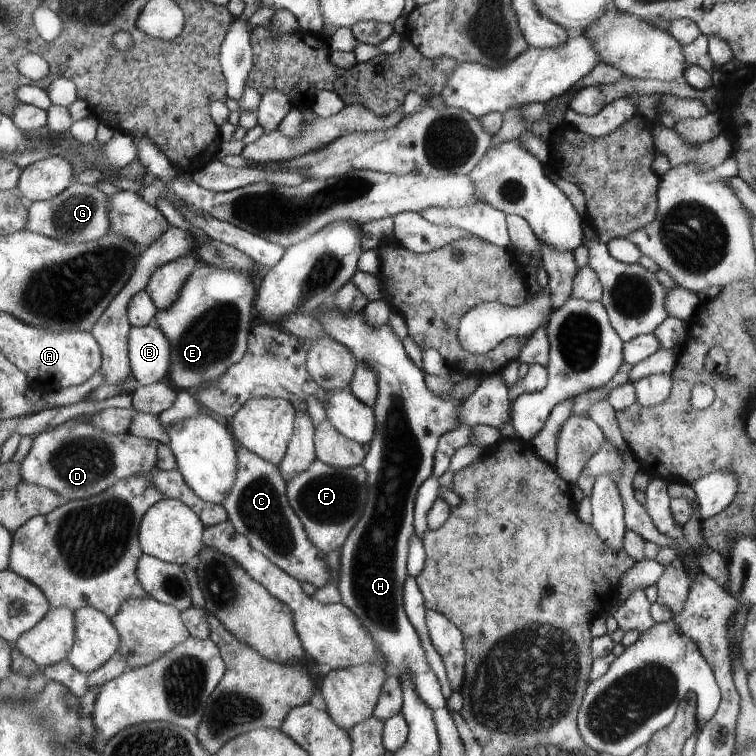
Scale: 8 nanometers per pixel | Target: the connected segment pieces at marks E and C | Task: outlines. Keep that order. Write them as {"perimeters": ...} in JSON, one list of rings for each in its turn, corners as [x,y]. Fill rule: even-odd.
{"perimeters":[[[[204,263],[185,282],[175,304],[157,311],[156,324],[172,347],[170,378],[178,388],[193,392],[205,383],[213,383],[244,357],[251,332],[254,294],[256,290],[249,274],[212,268]]],[[[236,444],[238,474],[230,494],[221,504],[228,511],[228,521],[236,530],[249,538],[251,546],[266,555],[270,562],[281,567],[300,582],[310,582],[317,589],[331,582],[329,562],[321,550],[310,540],[297,511],[289,502],[288,483],[279,466]]]]}

